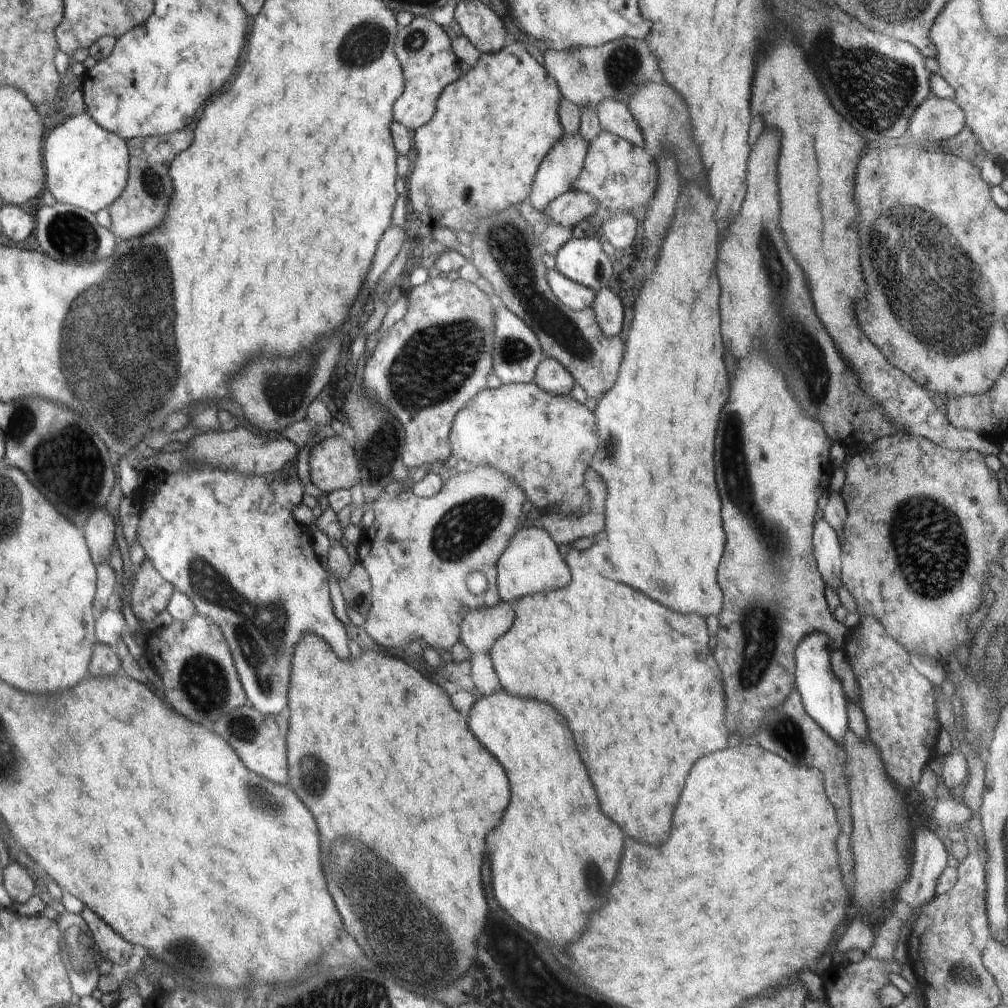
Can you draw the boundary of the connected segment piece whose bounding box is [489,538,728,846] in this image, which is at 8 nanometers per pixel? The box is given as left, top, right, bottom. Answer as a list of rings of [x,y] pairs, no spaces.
[[[608,538],[594,544],[592,548],[584,550],[584,552],[572,550],[571,546],[568,556],[566,556],[566,562],[572,568],[572,578],[574,578],[572,586],[568,586],[568,590],[564,588],[558,592],[548,592],[548,594],[526,595],[514,602],[515,616],[518,620],[515,618],[514,628],[511,628],[493,644],[489,655],[506,694],[542,700],[542,702],[554,706],[566,718],[566,724],[570,726],[570,732],[576,740],[578,754],[586,766],[586,772],[590,774],[594,788],[596,788],[602,812],[608,814],[622,828],[622,832],[628,834],[630,838],[634,838],[638,842],[660,846],[670,836],[674,806],[678,802],[680,790],[684,788],[684,780],[688,776],[688,770],[692,768],[692,764],[700,756],[712,754],[716,750],[724,750],[728,744],[728,730],[724,726],[724,716],[726,716],[724,706],[726,704],[724,704],[724,692],[722,692],[722,674],[720,674],[718,663],[713,657],[713,652],[708,647],[709,636],[706,618],[702,618],[700,614],[676,614],[676,612],[664,608],[662,604],[650,600],[648,596],[638,592],[634,586],[628,588],[630,584],[616,580],[614,566],[610,566],[610,542],[608,542]]]

